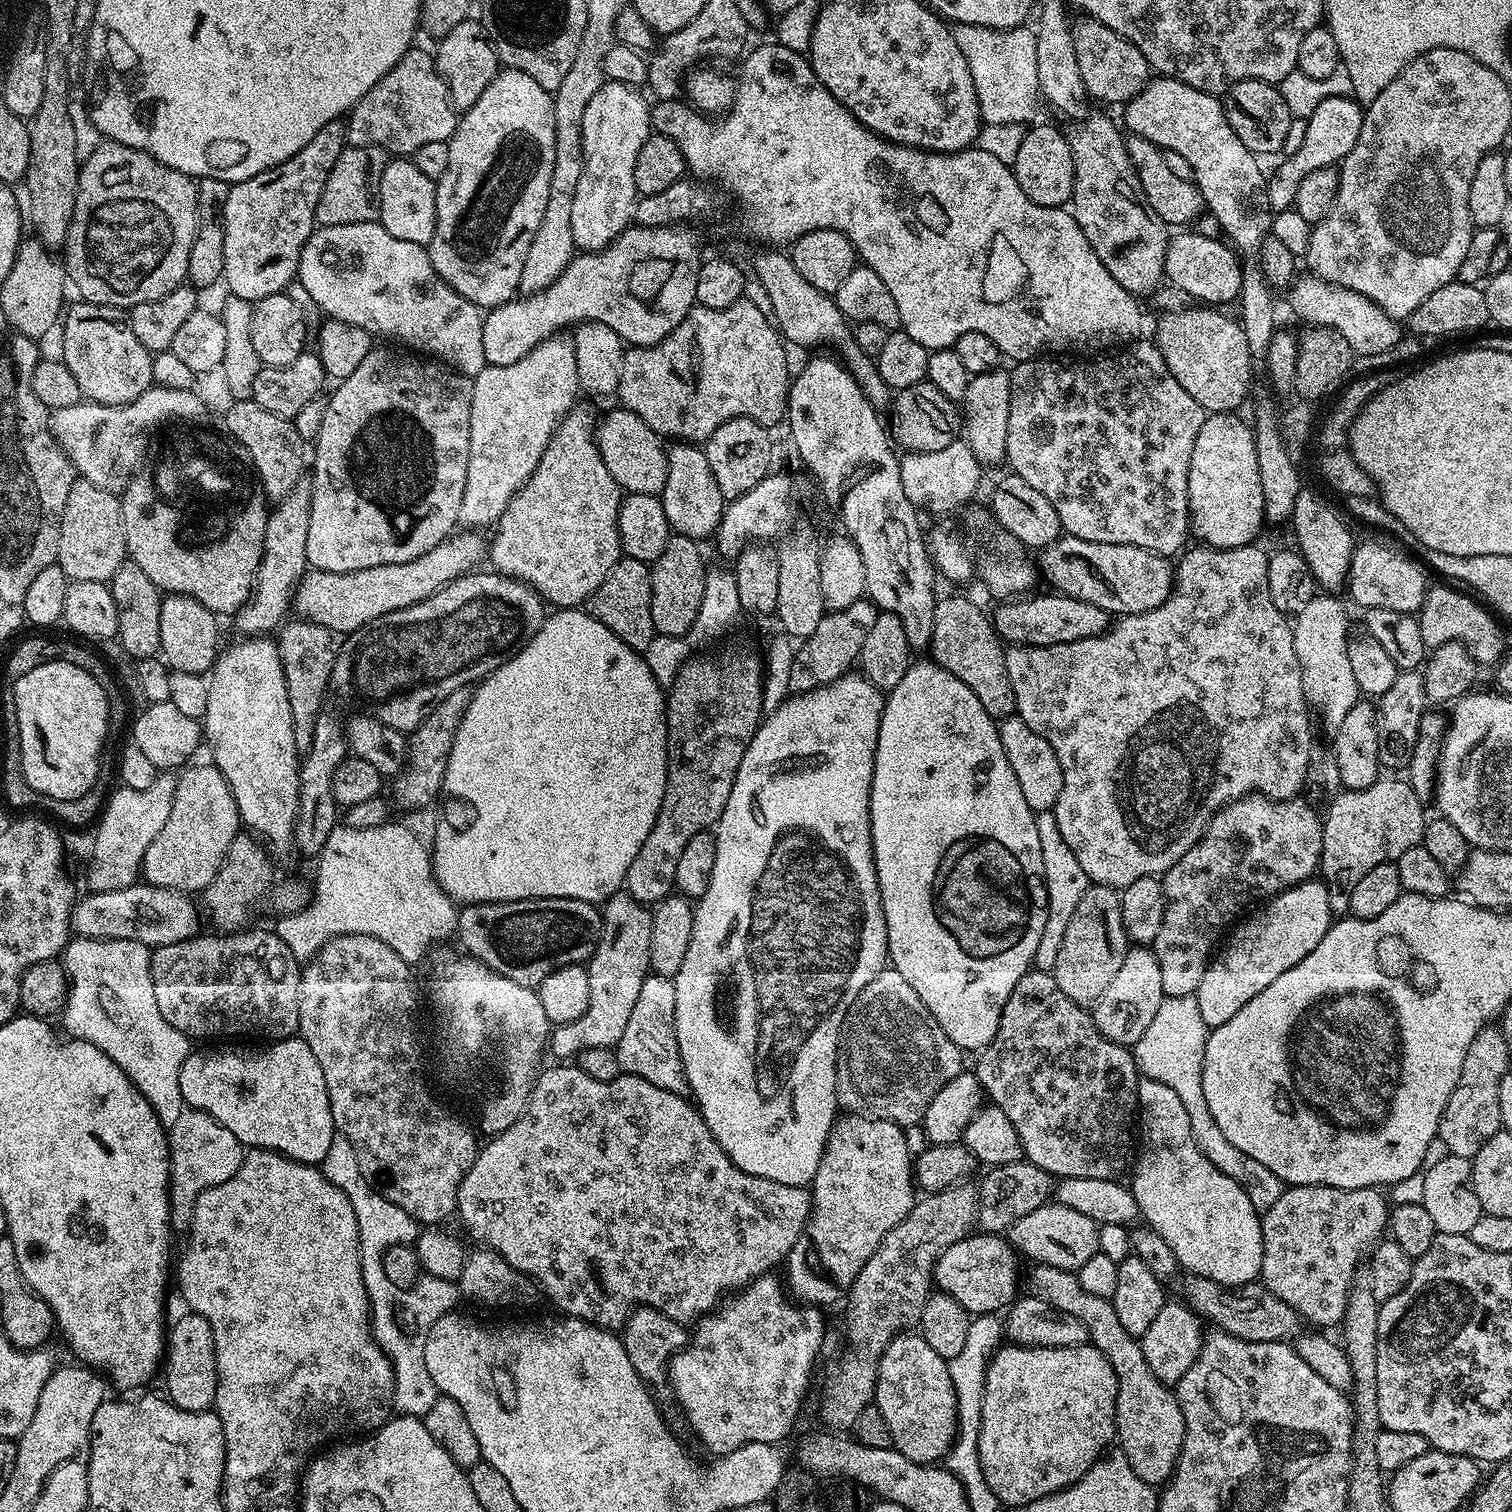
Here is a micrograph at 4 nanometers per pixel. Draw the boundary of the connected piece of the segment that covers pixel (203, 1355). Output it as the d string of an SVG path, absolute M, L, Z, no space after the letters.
M189 1311L188 1316L180 1316L176 1321L171 1321L166 1332L166 1351L162 1361L162 1377L168 1387L167 1399L177 1404L187 1412L206 1412L215 1405L216 1388L220 1384L220 1375L216 1369L216 1347L214 1346L214 1330L210 1330L210 1322L202 1318L197 1312Z

